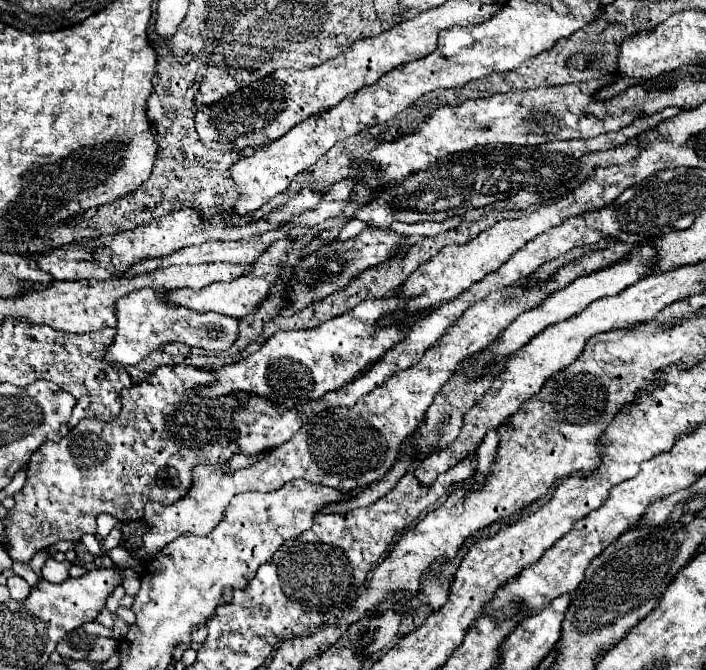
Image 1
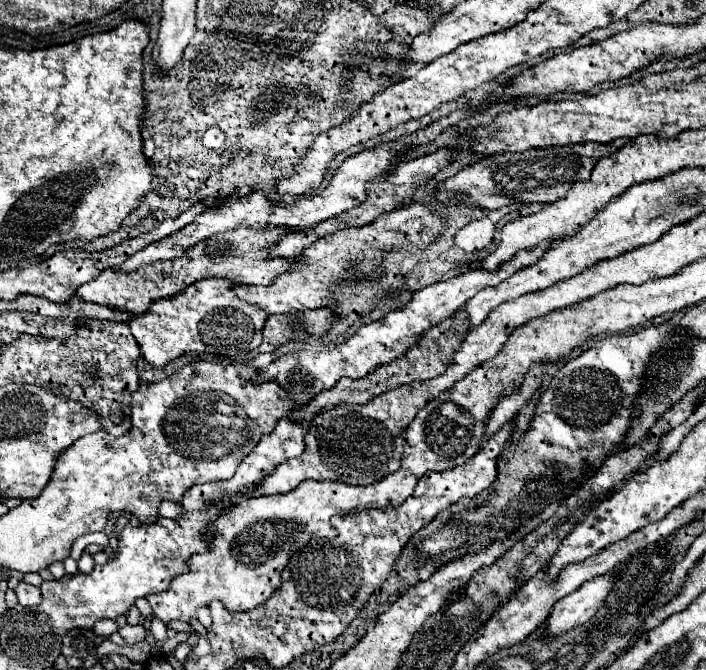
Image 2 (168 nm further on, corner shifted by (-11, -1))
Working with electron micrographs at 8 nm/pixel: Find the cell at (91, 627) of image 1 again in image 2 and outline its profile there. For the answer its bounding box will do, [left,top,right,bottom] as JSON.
[118,625,146,645]

